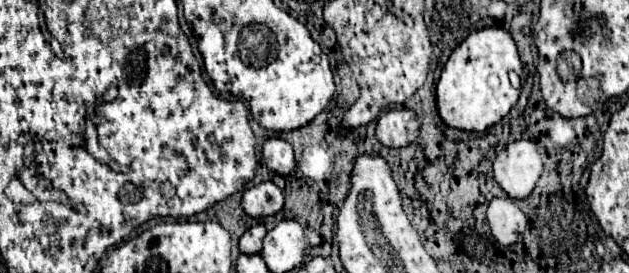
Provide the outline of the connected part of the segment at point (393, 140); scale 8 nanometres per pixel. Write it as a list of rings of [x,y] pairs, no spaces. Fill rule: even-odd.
[[[391,109],[377,119],[377,139],[385,147],[407,147],[419,137],[419,121],[411,109]]]

